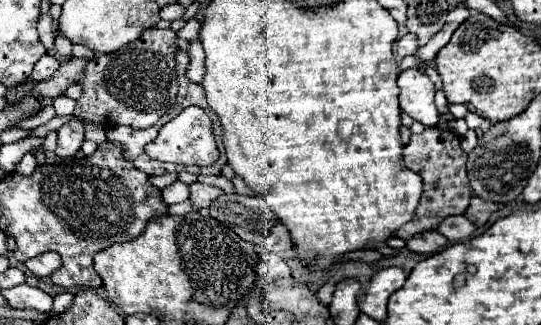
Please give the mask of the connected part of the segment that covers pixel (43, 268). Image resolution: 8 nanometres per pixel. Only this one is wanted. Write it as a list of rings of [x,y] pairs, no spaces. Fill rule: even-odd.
[[[44,252],[44,254],[40,254],[40,256],[28,258],[24,264],[26,264],[26,268],[28,268],[34,276],[44,278],[44,276],[54,274],[54,272],[62,266],[62,260],[60,260],[60,256],[58,256],[56,252]]]

